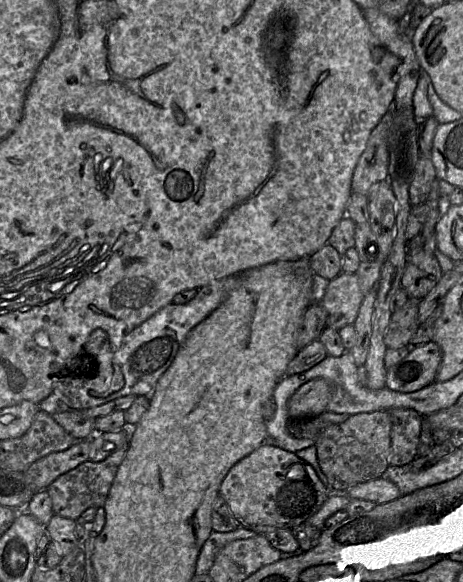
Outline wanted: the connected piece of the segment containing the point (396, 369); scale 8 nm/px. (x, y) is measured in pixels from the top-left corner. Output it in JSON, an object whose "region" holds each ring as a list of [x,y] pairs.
{"region":[[[437,343],[411,347],[409,354],[387,369],[386,387],[398,394],[412,395],[431,388],[442,362],[442,351]]]}

